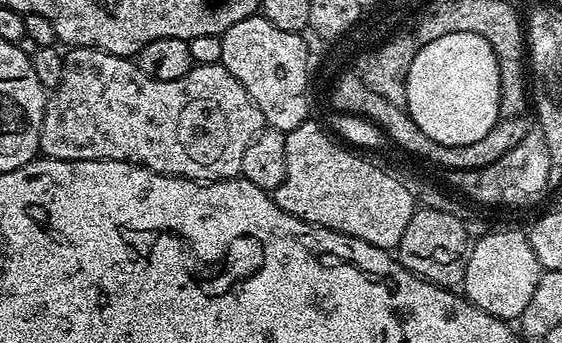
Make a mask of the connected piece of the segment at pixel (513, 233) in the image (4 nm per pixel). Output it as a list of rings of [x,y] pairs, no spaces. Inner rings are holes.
[[[522,228],[499,229],[470,246],[461,293],[482,313],[511,323],[529,307],[529,299],[533,291],[537,291],[537,279],[543,272],[543,265],[537,255],[533,255],[533,247]]]

